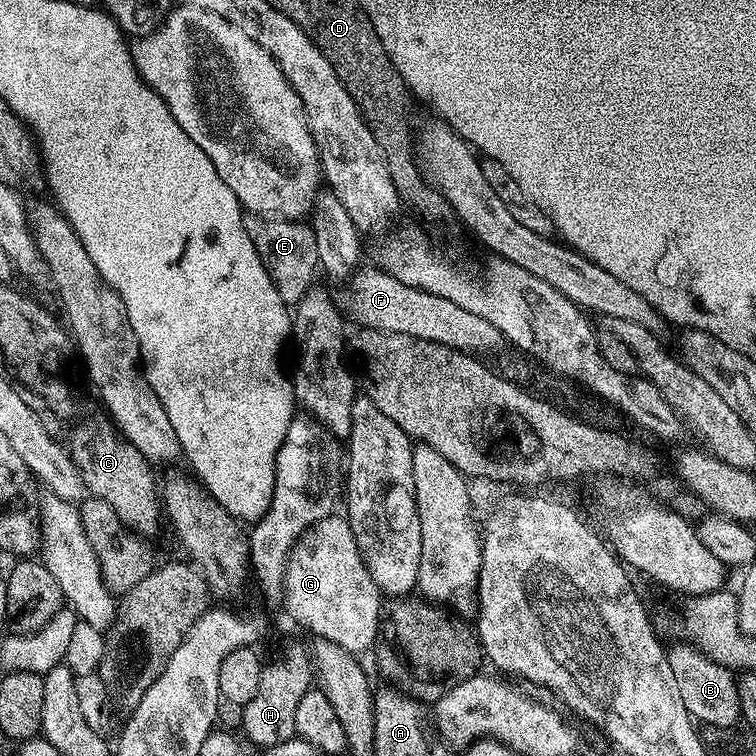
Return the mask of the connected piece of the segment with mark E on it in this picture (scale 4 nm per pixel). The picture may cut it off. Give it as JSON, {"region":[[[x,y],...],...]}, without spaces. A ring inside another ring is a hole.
{"region":[[[248,214],[244,218],[244,228],[250,234],[250,242],[254,242],[254,250],[258,250],[276,289],[282,294],[284,303],[295,306],[317,283],[316,272],[321,267],[311,223]]]}

